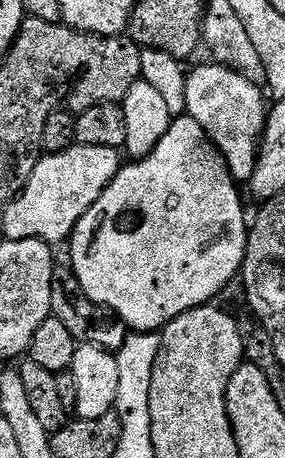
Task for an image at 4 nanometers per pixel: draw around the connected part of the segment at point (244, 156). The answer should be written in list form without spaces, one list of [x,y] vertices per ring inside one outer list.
[[[210,65],[199,66],[195,71],[192,69],[187,75],[186,117],[197,120],[197,124],[205,128],[212,144],[221,151],[223,159],[227,161],[229,172],[240,183],[247,184],[251,181],[255,161],[259,158],[259,143],[263,139],[263,129],[267,126],[269,102],[264,91],[243,74],[227,66]]]

